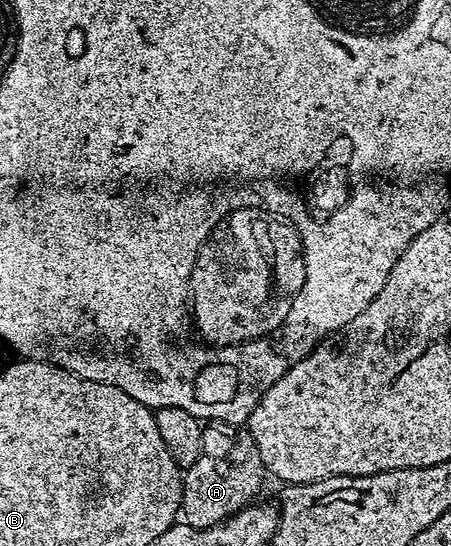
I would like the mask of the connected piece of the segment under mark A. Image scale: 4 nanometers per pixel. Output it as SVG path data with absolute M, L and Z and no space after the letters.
M211 422L204 427L202 447L198 461L187 468L182 477L181 516L192 528L209 528L228 519L259 496L257 493L266 480L261 454L246 429L237 430L233 424Z

